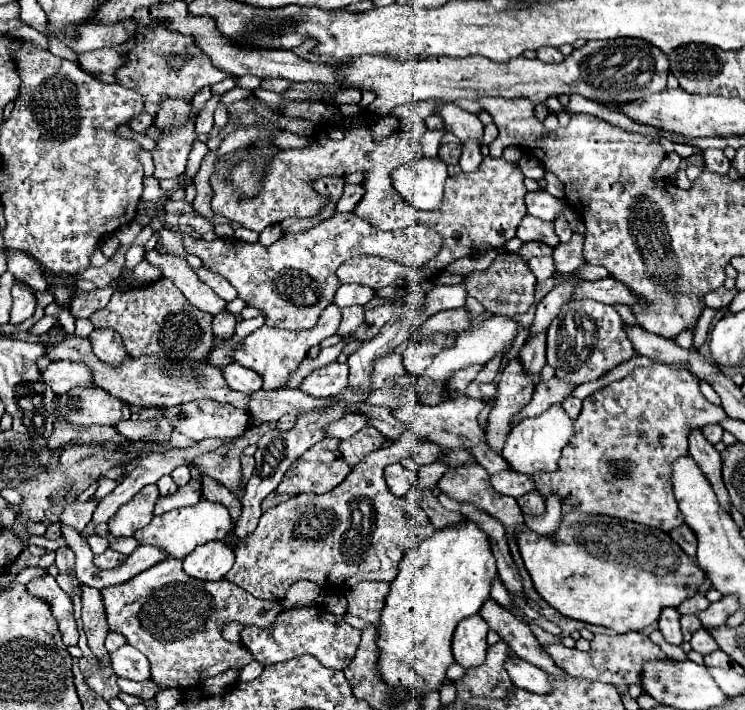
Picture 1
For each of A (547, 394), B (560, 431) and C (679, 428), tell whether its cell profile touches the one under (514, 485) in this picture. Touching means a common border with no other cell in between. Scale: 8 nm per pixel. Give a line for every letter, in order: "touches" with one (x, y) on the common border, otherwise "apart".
A: apart
B: touches (519, 472)
C: touches (533, 481)

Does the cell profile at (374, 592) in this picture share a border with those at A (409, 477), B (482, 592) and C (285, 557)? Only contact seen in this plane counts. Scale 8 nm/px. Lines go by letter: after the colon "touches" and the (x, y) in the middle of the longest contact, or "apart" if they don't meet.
A: apart
B: touches (384, 604)
C: touches (367, 580)

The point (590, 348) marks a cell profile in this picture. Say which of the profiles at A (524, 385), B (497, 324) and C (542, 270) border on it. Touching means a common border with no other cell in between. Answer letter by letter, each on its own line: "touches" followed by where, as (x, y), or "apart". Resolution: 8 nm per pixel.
A: apart
B: apart
C: apart

